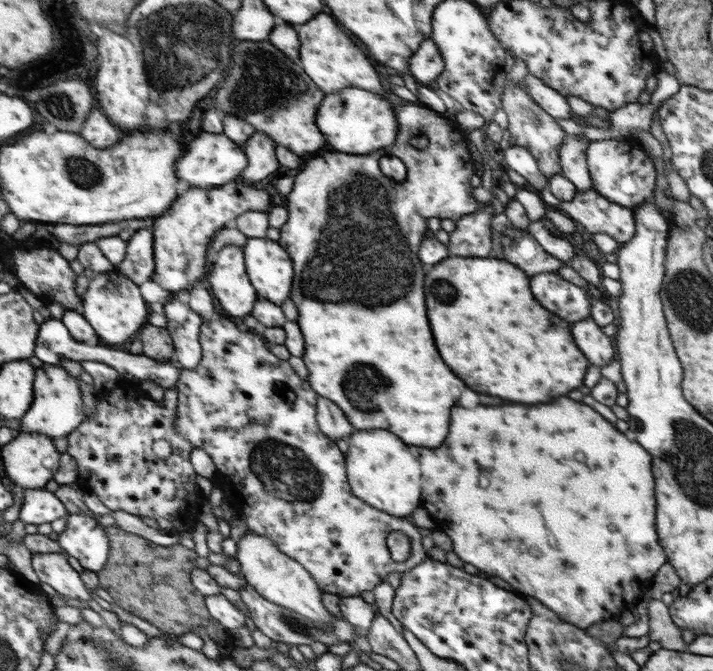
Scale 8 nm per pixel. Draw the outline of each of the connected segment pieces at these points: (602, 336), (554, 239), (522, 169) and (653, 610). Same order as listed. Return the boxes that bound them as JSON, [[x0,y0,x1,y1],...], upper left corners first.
[[573,316,615,369],[526,219,575,264],[502,146,548,192],[647,599,685,650]]

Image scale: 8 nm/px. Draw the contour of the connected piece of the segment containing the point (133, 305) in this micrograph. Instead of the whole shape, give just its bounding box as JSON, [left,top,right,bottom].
[81,269,149,346]

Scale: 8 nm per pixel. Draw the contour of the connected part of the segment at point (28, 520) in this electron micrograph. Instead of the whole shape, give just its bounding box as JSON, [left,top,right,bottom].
[19,488,67,526]

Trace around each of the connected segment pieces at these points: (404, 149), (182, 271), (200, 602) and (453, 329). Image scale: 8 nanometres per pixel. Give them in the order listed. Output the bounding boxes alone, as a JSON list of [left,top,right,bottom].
[[278,102,479,316],[152,182,273,293],[97,525,233,643],[425,258,587,404]]

